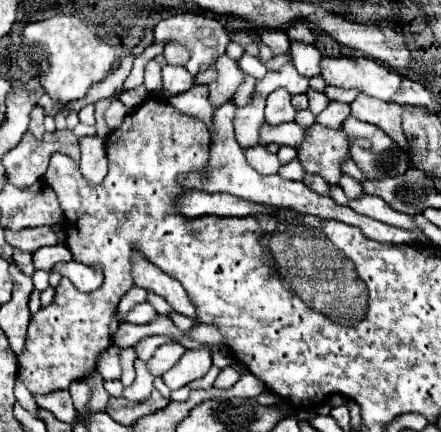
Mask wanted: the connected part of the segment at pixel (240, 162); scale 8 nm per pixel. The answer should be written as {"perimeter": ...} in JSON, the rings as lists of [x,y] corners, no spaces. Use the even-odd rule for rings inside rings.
{"perimeter":[[[232,101],[220,105],[214,111],[216,135],[214,135],[214,141],[210,145],[210,165],[204,173],[198,173],[196,177],[188,177],[188,189],[202,189],[202,191],[210,191],[210,193],[218,193],[218,191],[222,193],[224,191],[224,193],[230,193],[230,195],[236,195],[236,197],[242,197],[242,199],[248,199],[254,203],[262,203],[262,205],[270,205],[270,207],[288,207],[288,209],[296,209],[300,213],[310,213],[310,215],[322,217],[322,219],[334,219],[334,221],[358,227],[368,239],[378,241],[378,243],[414,243],[418,239],[416,233],[410,233],[410,231],[380,223],[376,219],[358,215],[350,207],[336,205],[330,197],[324,197],[324,195],[310,191],[302,181],[288,181],[280,175],[264,177],[264,175],[256,173],[248,165],[242,147],[234,139],[234,125],[232,125],[234,113],[236,113],[236,105]]]}

